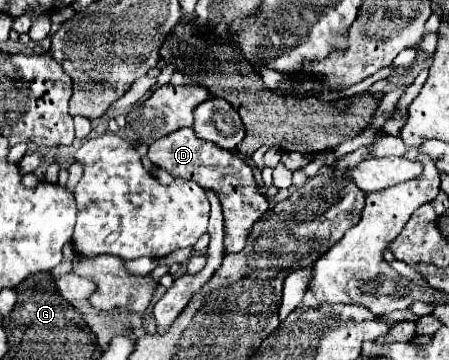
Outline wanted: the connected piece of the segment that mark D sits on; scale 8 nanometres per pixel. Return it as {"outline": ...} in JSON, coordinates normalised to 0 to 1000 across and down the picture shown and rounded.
{"outline":[[[423,353],[396,358],[379,369],[374,381],[361,381],[343,392],[330,414],[334,447],[374,475],[383,492],[410,492],[423,503],[437,503],[454,525],[468,525],[486,542],[494,564],[494,592],[499,592],[499,642],[503,642],[503,697],[508,703],[530,703],[543,692],[552,647],[561,625],[601,581],[601,564],[592,542],[575,525],[561,481],[561,458],[539,447],[530,431],[517,419],[490,414],[477,397],[445,392]]]}

